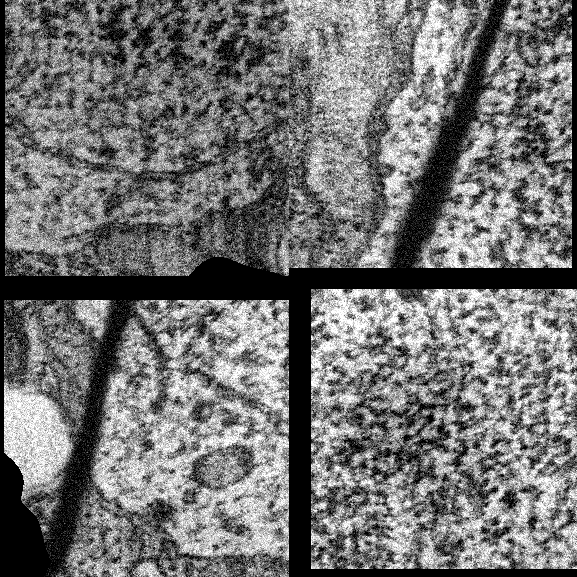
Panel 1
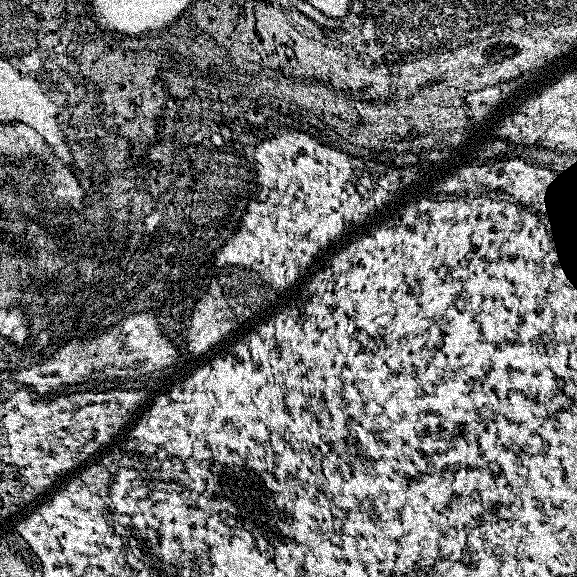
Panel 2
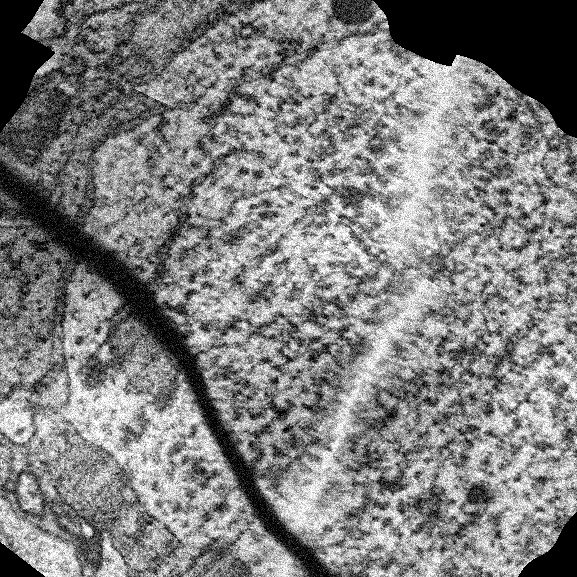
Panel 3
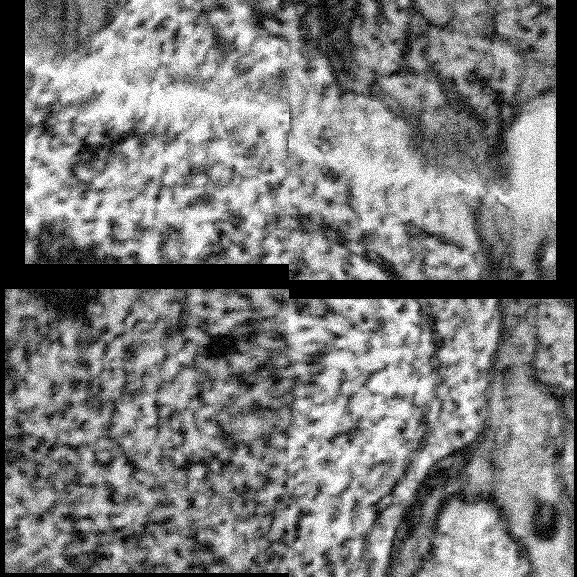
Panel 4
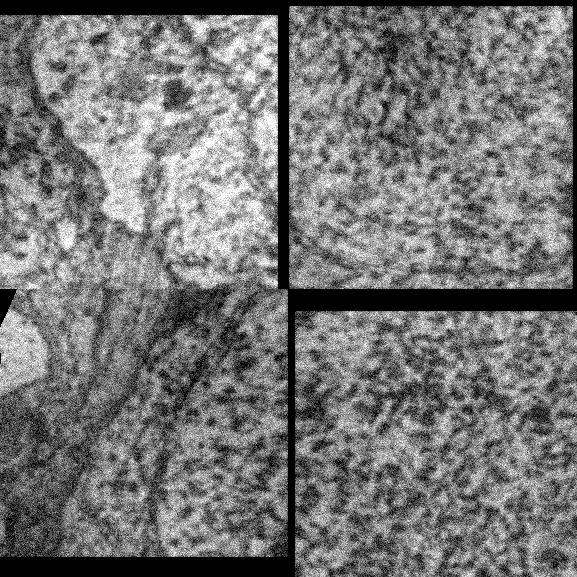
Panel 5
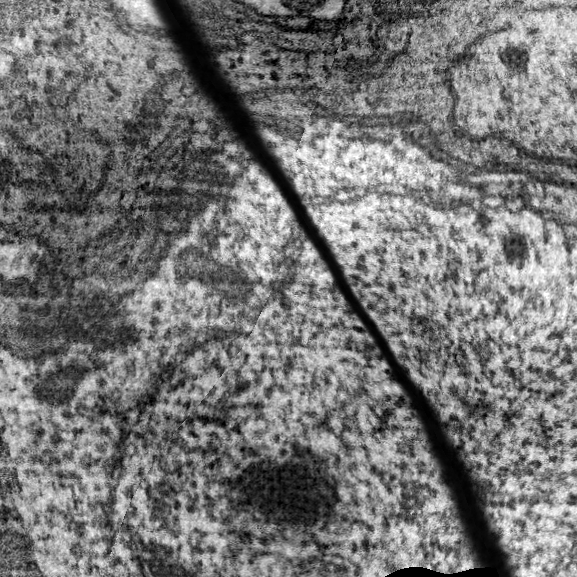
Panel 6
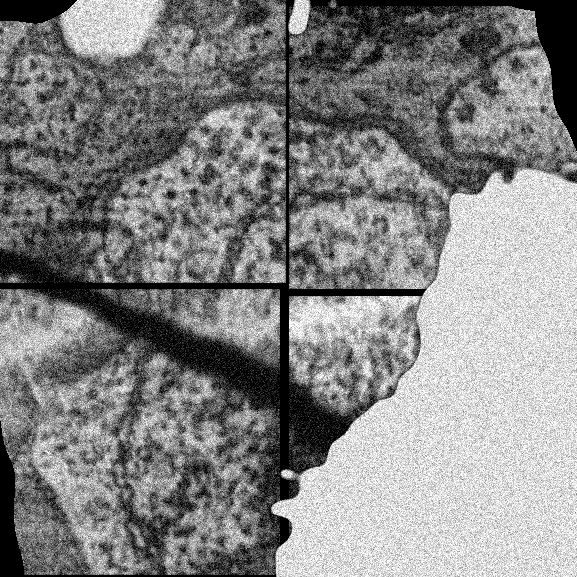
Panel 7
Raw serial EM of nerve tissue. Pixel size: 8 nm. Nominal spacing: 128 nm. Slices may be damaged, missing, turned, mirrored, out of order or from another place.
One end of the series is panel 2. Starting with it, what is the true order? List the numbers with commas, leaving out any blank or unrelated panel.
2, 6, 7, 4, 5, 1, 3

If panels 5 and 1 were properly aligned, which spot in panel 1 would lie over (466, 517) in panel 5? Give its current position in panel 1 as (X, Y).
(413, 417)

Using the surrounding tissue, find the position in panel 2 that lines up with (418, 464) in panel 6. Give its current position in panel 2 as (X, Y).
(364, 500)

